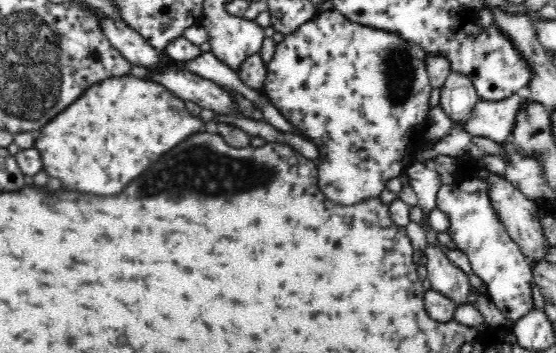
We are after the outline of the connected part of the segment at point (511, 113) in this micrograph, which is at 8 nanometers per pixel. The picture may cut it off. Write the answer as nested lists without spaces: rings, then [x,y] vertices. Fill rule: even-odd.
[[[515,93],[500,101],[481,100],[473,108],[471,117],[465,120],[465,129],[472,136],[485,136],[491,140],[503,143],[513,132],[513,124],[518,113],[530,101]]]

